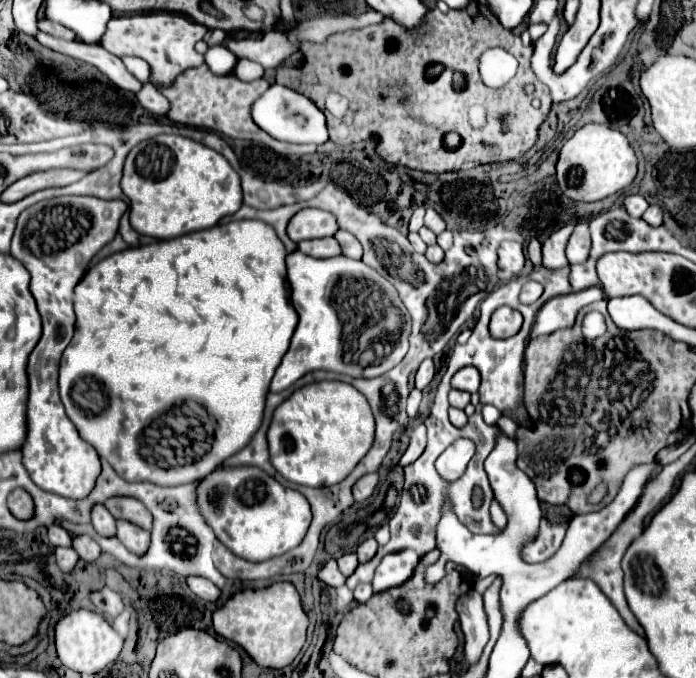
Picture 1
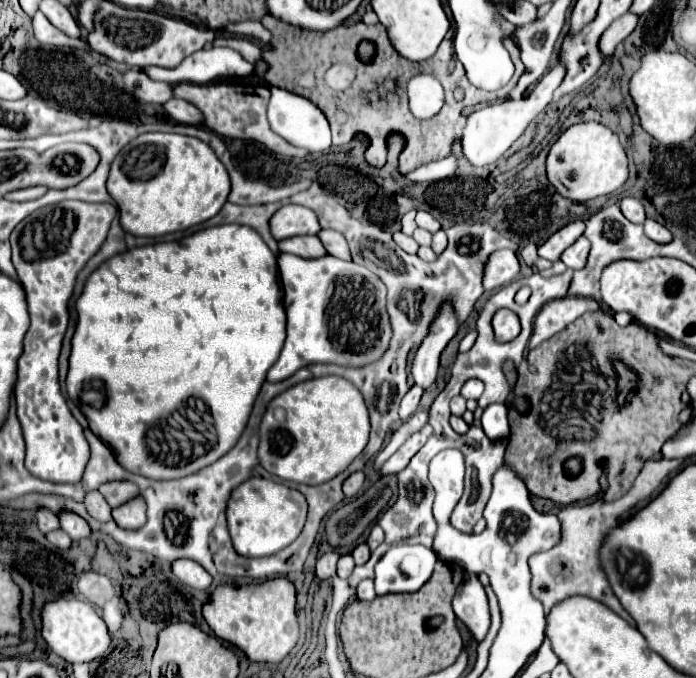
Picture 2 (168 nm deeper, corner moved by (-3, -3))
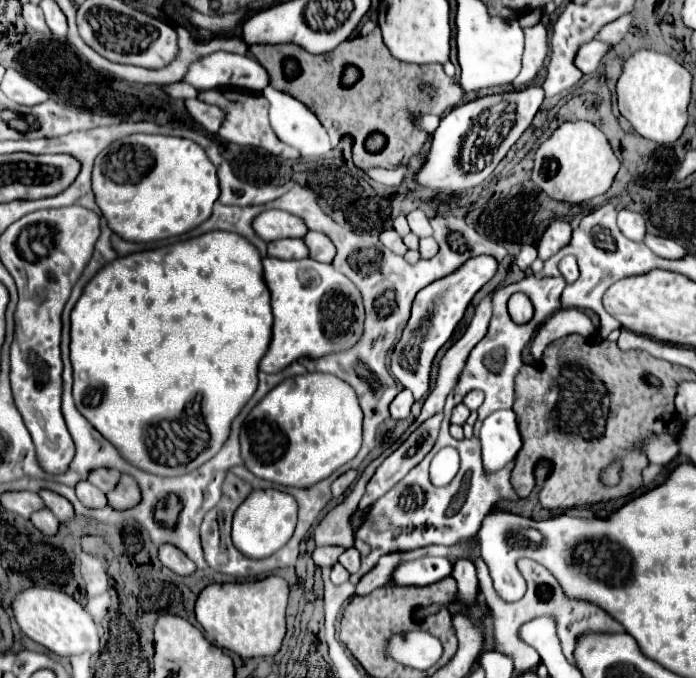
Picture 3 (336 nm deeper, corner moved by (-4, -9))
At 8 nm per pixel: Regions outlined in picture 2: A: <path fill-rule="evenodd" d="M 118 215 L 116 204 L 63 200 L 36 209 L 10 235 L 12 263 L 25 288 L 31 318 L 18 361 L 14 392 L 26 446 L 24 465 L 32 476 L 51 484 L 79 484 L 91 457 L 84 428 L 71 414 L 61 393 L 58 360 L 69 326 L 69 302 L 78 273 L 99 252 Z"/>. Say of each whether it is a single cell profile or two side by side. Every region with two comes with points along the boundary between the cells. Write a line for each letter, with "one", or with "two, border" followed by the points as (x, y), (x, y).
A: one

